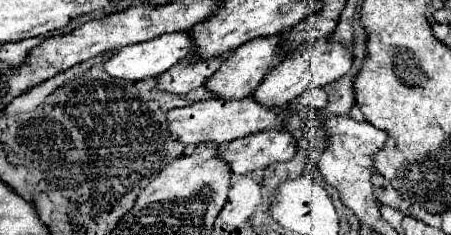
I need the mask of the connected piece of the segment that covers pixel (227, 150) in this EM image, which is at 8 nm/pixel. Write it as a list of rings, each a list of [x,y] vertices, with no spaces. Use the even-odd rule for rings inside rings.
[[[272,129],[236,139],[228,143],[220,155],[234,175],[244,175],[252,169],[266,169],[276,161],[288,161],[296,155],[296,151],[296,139],[290,133]]]

